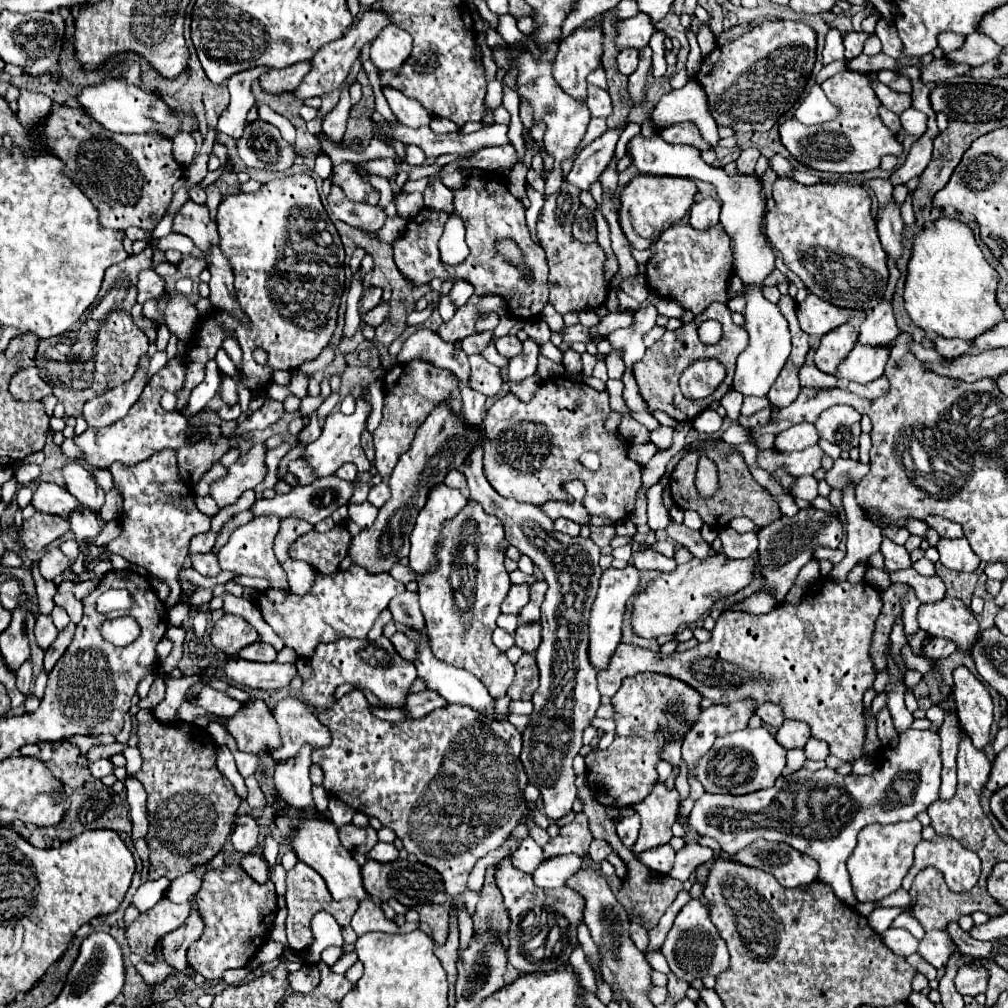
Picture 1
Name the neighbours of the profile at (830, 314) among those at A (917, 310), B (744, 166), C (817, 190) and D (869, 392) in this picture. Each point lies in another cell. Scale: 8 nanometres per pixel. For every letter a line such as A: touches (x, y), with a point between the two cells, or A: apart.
A: apart
B: apart
C: touches (834, 304)
D: apart

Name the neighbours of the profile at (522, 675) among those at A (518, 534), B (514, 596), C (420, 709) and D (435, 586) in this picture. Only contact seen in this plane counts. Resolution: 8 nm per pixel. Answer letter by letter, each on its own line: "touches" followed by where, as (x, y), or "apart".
A: touches (538, 675)
B: apart
C: apart
D: touches (512, 679)

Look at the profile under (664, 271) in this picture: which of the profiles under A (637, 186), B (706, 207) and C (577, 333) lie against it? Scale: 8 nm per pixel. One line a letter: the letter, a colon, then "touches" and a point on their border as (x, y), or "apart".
A: touches (665, 230)
B: touches (703, 229)
C: apart

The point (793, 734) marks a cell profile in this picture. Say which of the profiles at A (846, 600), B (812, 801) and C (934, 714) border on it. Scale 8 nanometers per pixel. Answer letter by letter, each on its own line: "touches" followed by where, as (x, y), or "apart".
A: touches (802, 722)
B: apart
C: apart

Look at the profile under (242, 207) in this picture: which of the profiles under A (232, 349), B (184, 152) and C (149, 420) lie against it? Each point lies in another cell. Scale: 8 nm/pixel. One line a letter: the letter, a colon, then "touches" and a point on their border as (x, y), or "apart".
A: touches (240, 350)
B: apart
C: touches (184, 378)

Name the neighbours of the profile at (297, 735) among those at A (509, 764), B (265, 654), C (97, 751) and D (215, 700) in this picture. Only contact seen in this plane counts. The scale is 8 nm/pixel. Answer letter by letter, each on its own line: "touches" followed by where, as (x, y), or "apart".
A: touches (326, 728)
B: apart
C: apart
D: apart

